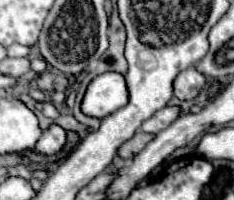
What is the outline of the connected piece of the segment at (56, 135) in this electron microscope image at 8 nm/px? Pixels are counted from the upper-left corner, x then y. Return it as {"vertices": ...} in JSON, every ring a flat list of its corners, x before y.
{"vertices":[[52,125,42,133,42,137,36,143,36,151,42,155,54,155,58,153,66,143,66,131,58,125]]}

